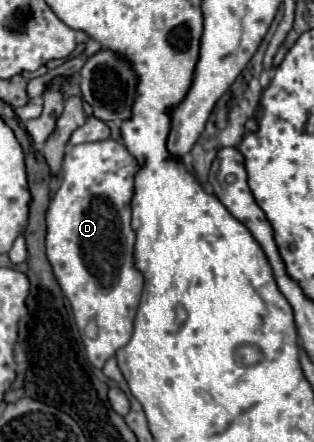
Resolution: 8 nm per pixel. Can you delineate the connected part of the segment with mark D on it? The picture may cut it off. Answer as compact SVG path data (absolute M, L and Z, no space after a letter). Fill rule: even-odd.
M103 140L103 142L91 142L91 144L79 144L79 146L73 146L67 150L65 158L63 158L63 180L61 180L61 188L57 190L57 194L53 196L51 200L51 206L49 206L49 212L47 212L47 258L53 266L53 274L63 290L63 294L69 298L71 302L71 310L73 310L73 316L75 316L75 324L81 332L81 338L83 338L83 344L85 344L85 350L87 350L87 358L89 362L95 366L95 368L103 368L103 364L107 362L107 358L115 356L117 348L125 346L129 342L129 336L133 334L133 312L137 310L137 296L141 296L141 288L143 288L143 276L141 272L133 266L133 244L135 244L135 236L133 236L133 228L131 228L131 198L133 198L133 178L139 170L139 164L137 160L129 154L129 150L125 148L125 144L117 142L117 140ZM95 318L97 320L97 336L95 338L89 338L85 336L85 326L87 322Z

